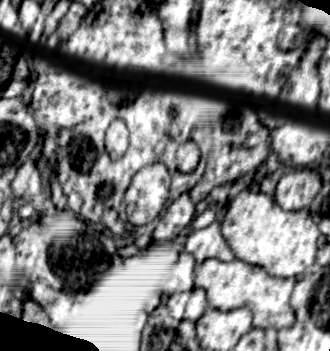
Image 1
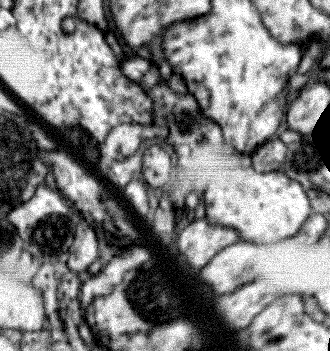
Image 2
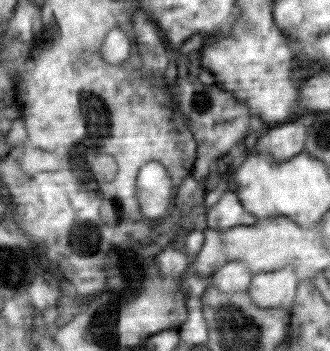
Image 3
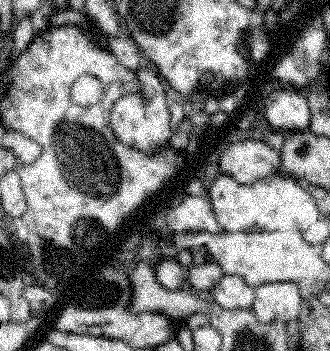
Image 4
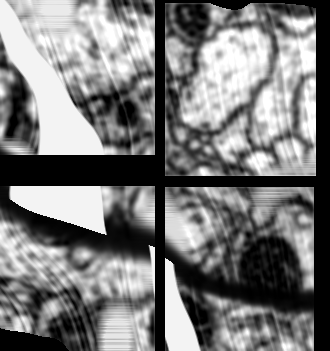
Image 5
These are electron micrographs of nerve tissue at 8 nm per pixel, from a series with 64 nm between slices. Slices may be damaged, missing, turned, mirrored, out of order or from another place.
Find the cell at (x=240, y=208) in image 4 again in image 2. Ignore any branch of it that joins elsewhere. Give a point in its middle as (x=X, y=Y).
(x=269, y=206)

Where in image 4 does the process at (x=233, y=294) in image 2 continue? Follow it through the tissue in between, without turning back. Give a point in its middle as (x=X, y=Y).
(x=274, y=302)

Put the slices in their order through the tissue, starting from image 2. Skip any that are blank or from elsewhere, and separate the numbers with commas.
2, 5, 1, 3, 4

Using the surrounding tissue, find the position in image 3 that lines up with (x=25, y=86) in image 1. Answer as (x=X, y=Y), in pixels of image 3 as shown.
(x=8, y=202)

